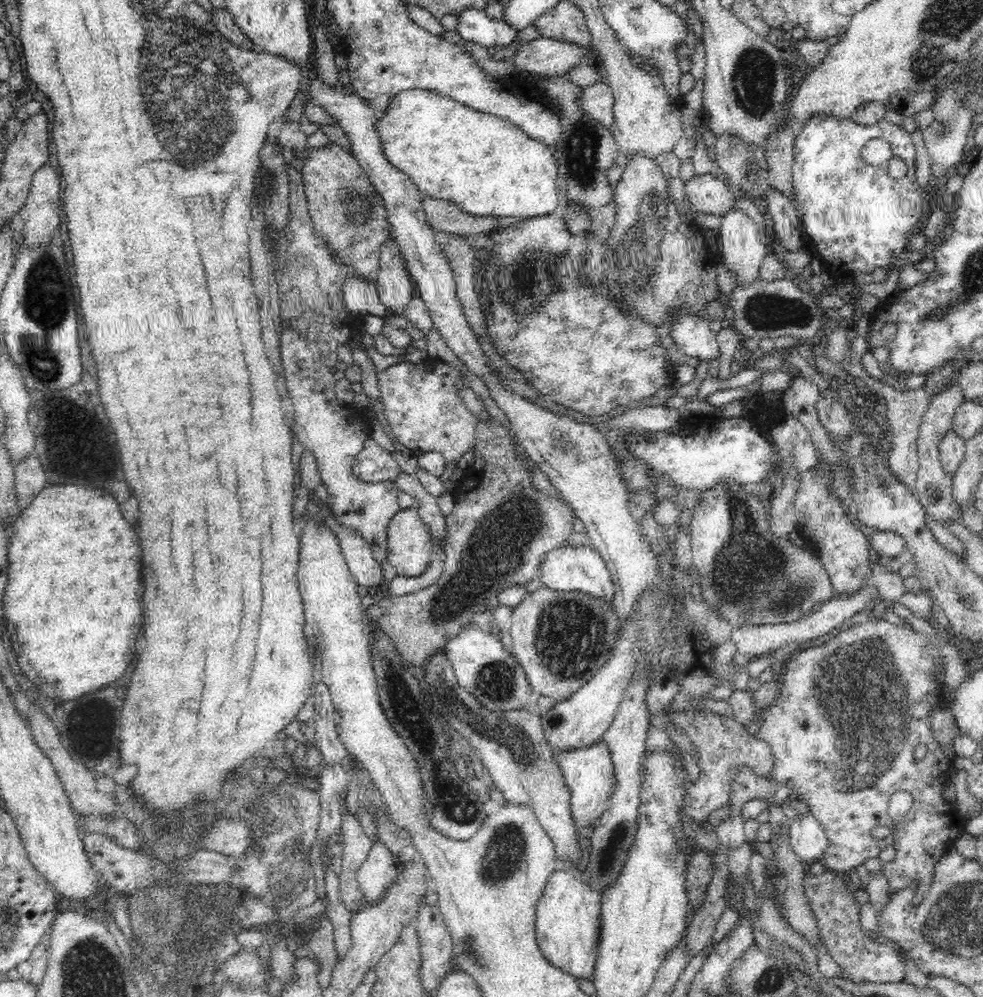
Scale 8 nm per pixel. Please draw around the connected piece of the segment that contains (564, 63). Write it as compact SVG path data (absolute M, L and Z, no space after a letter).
M539 37L519 47L509 60L520 71L550 78L582 65L585 57L575 44Z

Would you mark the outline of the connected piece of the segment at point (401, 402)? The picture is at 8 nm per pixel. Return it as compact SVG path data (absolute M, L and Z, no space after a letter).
M426 358L419 364L410 363L410 361L395 363L385 370L377 372L376 378L380 390L379 400L384 407L386 422L392 430L392 436L400 444L413 452L438 452L442 454L447 463L458 462L466 452L474 449L477 442L475 428L480 421L458 399L456 390L459 386L457 383L463 380L469 386L469 380L465 380L457 368L452 368L440 360Z

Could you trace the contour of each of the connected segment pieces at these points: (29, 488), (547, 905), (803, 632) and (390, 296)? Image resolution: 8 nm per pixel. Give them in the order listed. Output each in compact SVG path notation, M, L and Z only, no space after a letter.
M36 454L28 455L15 469L15 496L17 500L36 496L48 484L44 468Z
M558 867L550 875L537 902L535 926L540 952L554 968L591 981L602 928L601 893L585 881L581 871Z
M866 584L862 590L854 592L854 594L833 597L830 601L819 604L814 610L806 613L804 617L793 623L734 626L729 640L736 644L737 651L742 655L747 655L750 658L763 656L767 653L772 653L776 649L781 648L781 646L789 645L790 643L802 643L803 641L807 642L822 634L829 633L833 628L842 627L854 614L864 610L870 600L876 598L878 599L877 588Z
M389 239L381 247L379 265L380 272L378 272L378 278L376 278L375 282L379 300L391 311L391 315L402 316L402 312L406 310L406 306L416 296L416 286L411 274L407 271L406 263L394 240Z

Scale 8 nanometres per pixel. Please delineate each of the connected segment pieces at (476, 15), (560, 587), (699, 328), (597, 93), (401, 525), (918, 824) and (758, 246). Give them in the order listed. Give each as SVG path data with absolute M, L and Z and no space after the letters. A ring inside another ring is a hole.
M464 9L458 13L457 33L464 40L478 42L486 48L490 46L508 46L518 38L518 32L504 21L490 18L485 9Z
M593 545L562 547L547 552L540 566L539 579L543 586L558 592L587 592L596 598L612 602L614 583L606 561L595 551Z
M678 310L674 312L673 320L669 324L671 338L688 357L712 361L720 356L717 333L710 329L704 319Z
M606 81L582 89L577 100L581 102L583 112L597 120L604 128L614 124L615 118L612 112L614 97Z
M416 507L399 511L388 524L387 559L398 576L422 576L432 560L434 543Z
M876 618L874 621L866 621L848 627L847 629L842 627L840 633L830 638L826 644L822 644L821 646L813 645L810 648L798 650L788 659L790 659L790 662L786 664L786 672L784 672L783 684L780 685L779 696L773 700L774 702L771 706L758 713L760 730L758 730L756 735L771 746L771 755L774 757L773 770L768 778L785 785L792 792L796 792L799 796L802 796L802 799L808 803L808 807L810 807L810 811L812 811L814 817L822 823L822 828L826 831L829 843L826 850L822 853L820 862L827 870L837 873L846 870L851 871L857 866L862 865L868 857L876 857L881 851L881 848L878 847L878 839L874 839L870 835L872 834L870 830L874 826L887 826L891 828L891 834L895 838L892 843L892 846L895 848L895 857L882 864L884 865L882 874L888 879L888 885L890 885L888 894L892 896L896 891L901 891L910 883L918 883L918 888L914 890L911 902L913 906L918 906L924 900L926 892L930 890L932 878L934 878L934 870L942 858L945 849L951 846L956 840L957 834L964 830L966 826L964 817L958 813L954 801L943 799L942 792L944 792L944 788L946 788L947 782L952 775L951 772L955 767L952 759L944 754L944 750L940 747L938 741L934 739L933 729L929 720L933 711L942 708L942 702L944 702L944 700L941 700L943 688L936 683L936 676L932 676L934 674L934 662L944 662L942 653L936 648L936 645L933 644L930 638L920 632L914 632L908 623L903 626L894 625L884 618ZM917 744L926 744L927 753L923 761L915 763L913 752ZM896 792L908 792L913 797L910 810L898 822L894 822L892 817L888 815L888 800Z
M732 208L730 212L726 212L721 217L720 222L720 240L722 250L719 257L722 257L726 264L726 270L731 270L736 274L736 284L747 285L759 278L759 268L763 258L769 254L769 249L761 242L758 226L754 220L751 220L740 210L740 208Z

